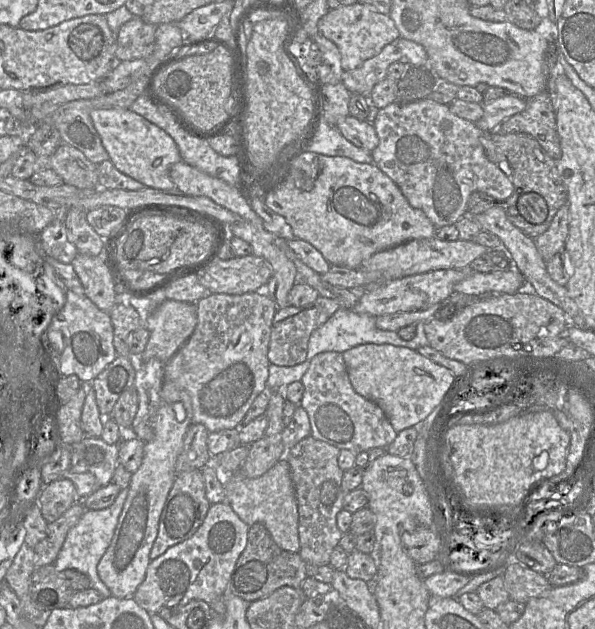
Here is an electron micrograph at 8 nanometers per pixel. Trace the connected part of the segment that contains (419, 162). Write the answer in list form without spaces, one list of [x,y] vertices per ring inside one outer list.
[[[430,98],[404,105],[393,102],[386,107],[379,109],[373,126],[379,139],[378,146],[370,153],[375,165],[394,183],[396,183],[410,205],[416,209],[422,210],[437,228],[444,225],[456,224],[456,222],[467,213],[468,199],[474,191],[482,191],[498,201],[503,201],[513,194],[514,186],[511,179],[499,167],[498,164],[489,161],[484,153],[484,149],[479,139],[483,132],[476,126],[475,123],[453,114],[448,105],[437,103]]]

